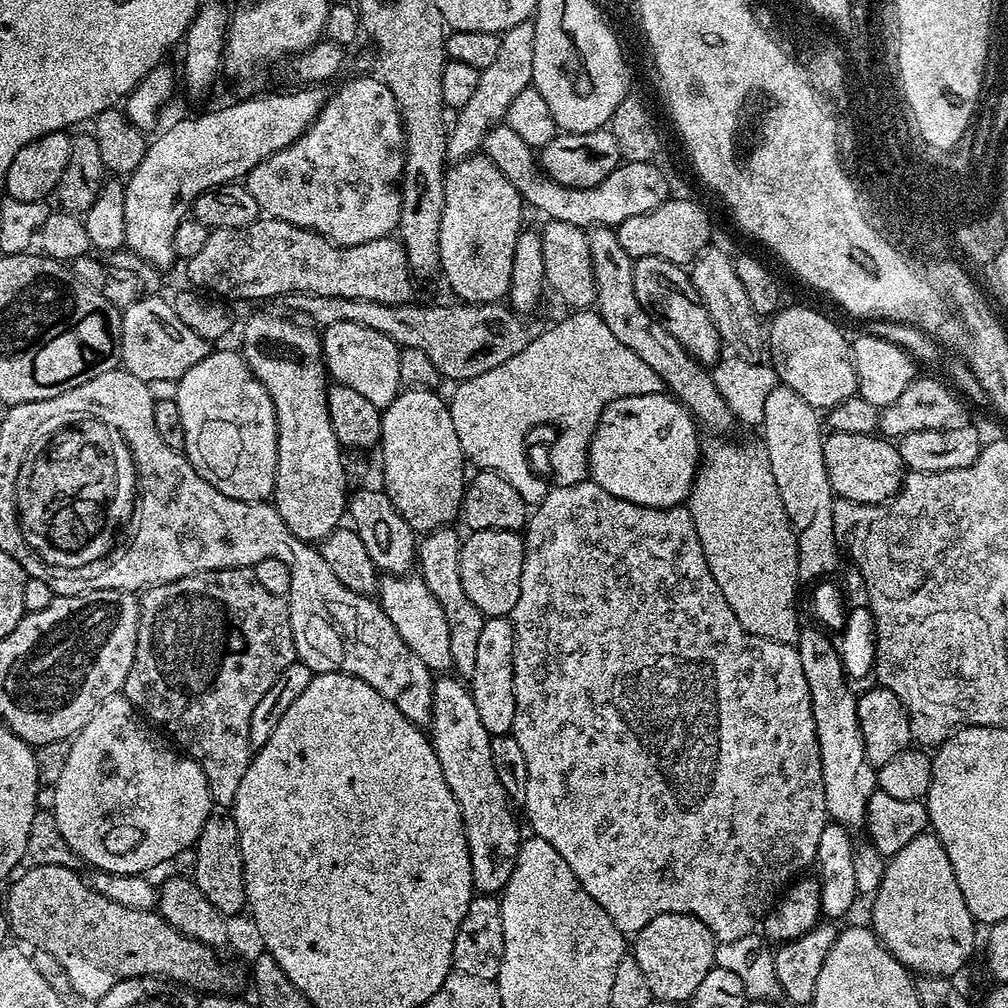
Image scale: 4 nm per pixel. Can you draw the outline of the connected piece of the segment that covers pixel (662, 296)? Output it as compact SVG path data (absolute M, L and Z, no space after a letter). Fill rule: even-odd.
M647 256L634 263L634 294L644 309L666 326L674 338L700 364L711 366L721 359L722 341L698 290L692 285L691 275L681 265L666 262L666 258Z

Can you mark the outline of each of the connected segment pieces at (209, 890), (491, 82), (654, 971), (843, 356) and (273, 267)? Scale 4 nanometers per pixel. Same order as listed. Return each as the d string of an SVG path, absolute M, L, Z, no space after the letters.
M213 814L202 826L194 849L197 854L197 864L194 879L198 890L210 898L210 906L214 906L226 918L233 918L245 911L246 882L244 881L244 863L240 849L240 828L231 814Z
M532 20L518 22L510 30L500 36L498 58L494 58L491 66L482 69L478 78L478 86L470 97L470 102L455 113L456 121L451 121L448 132L448 155L453 161L463 160L481 151L484 135L496 127L507 117L510 102L522 94L522 90L530 87L534 74L534 26Z
M662 913L658 918L635 933L636 949L634 955L638 966L642 966L642 974L646 974L646 982L650 982L650 990L657 1001L680 1000L687 1002L694 990L702 983L702 978L716 963L717 941L698 918L686 914Z
M792 304L789 306L781 307L780 311L775 313L771 317L770 323L772 325L767 325L766 328L766 348L772 351L772 357L770 357L770 363L774 371L778 374L780 379L780 384L785 388L794 390L794 394L802 394L802 398L806 398L806 402L810 402L810 406L817 410L827 410L838 406L842 402L846 402L846 398L857 395L858 389L856 387L856 367L852 361L852 350L850 347L849 337L844 337L844 332L831 320L828 316L823 316L820 312L815 312L812 308L803 308L800 304Z
M261 218L250 226L245 228L213 228L209 231L206 242L202 242L202 250L198 250L198 254L194 254L194 258L186 261L188 268L188 276L193 280L197 289L203 290L205 293L211 294L216 298L225 298L229 296L232 300L268 300L279 298L290 294L291 292L309 292L315 296L329 296L330 298L362 298L370 302L382 302L383 304L407 304L413 299L412 284L414 285L414 277L408 266L407 254L404 252L404 246L399 239L392 236L382 236L377 240L362 242L361 244L336 244L332 240L327 240L324 236L320 236L316 232L311 232L309 228L299 228L290 222L282 222L271 218Z

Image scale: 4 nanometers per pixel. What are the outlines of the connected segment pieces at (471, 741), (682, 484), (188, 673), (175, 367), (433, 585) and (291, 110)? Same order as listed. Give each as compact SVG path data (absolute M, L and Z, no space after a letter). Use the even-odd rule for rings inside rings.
M444 674L433 683L431 728L432 749L438 754L442 778L446 778L446 786L450 786L450 794L454 794L454 802L458 802L464 823L464 837L472 863L472 887L480 894L499 894L512 873L522 833L508 805L509 794L502 782L498 782L498 774L494 774L490 750L492 736L486 726L482 726L469 685L463 679Z
M664 392L642 394L641 396L620 396L617 400L609 400L608 405L602 410L600 421L596 423L592 441L588 444L588 476L598 486L602 486L602 490L606 490L606 494L614 494L614 498L622 498L626 502L634 502L638 506L646 506L647 508L681 507L692 492L692 483L696 481L696 470L700 466L702 436L699 436L696 431L698 431L698 425L693 420L692 413L679 400Z
M250 568L191 572L174 582L153 584L151 588L143 589L138 599L140 625L134 666L130 666L130 674L126 674L122 695L141 716L163 729L198 762L198 766L202 766L213 805L230 806L254 755L250 742L250 718L254 714L254 706L258 706L258 702L262 702L262 694L274 686L274 678L278 678L286 666L297 663L289 601L265 590Z
M159 295L147 296L145 300L135 300L129 308L123 309L120 317L120 364L125 372L134 374L134 378L145 382L154 382L157 378L170 378L179 381L190 370L190 366L198 366L202 358L206 358L210 351L210 341L196 334L178 318L171 303L167 299L160 300Z
M455 527L439 528L427 533L418 544L418 575L430 586L430 594L442 606L442 614L446 614L446 626L450 634L450 654L452 668L461 677L471 678L474 674L474 661L478 651L478 638L482 634L482 626L486 617L470 602L466 590L462 590L462 574L458 574L460 561L461 533L455 532Z
M300 86L297 92L272 92L269 96L260 96L257 100L240 100L237 104L228 104L217 112L204 112L193 120L180 120L172 124L160 137L149 143L138 170L127 177L124 184L126 198L126 238L124 243L133 257L153 264L154 267L167 270L177 263L174 254L174 230L189 215L193 202L206 190L217 188L220 184L231 184L247 177L254 166L261 164L276 152L289 148L316 121L316 116L324 108L326 92L320 86Z

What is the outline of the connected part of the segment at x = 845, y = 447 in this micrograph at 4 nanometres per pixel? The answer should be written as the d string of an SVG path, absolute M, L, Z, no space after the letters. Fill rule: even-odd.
M829 431L824 437L824 461L833 493L855 504L882 504L900 491L906 469L900 449L891 439L873 434L842 434Z

